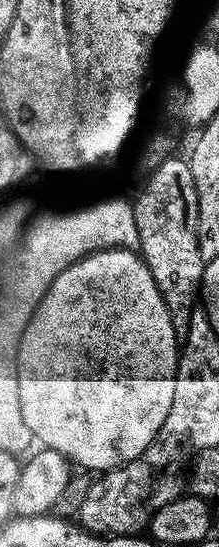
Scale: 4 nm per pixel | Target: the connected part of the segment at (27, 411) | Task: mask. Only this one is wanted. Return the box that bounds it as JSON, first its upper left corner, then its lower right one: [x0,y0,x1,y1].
[17,249,180,471]

